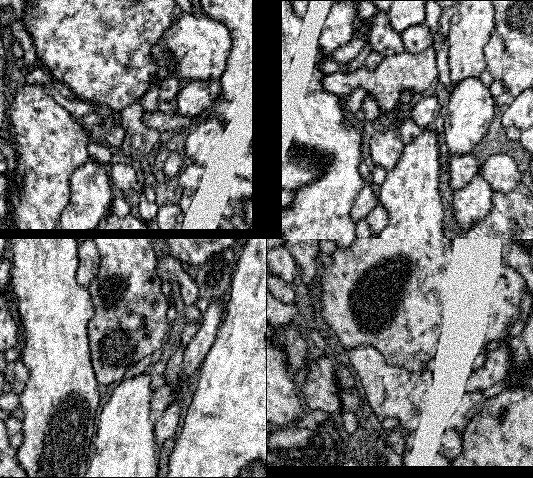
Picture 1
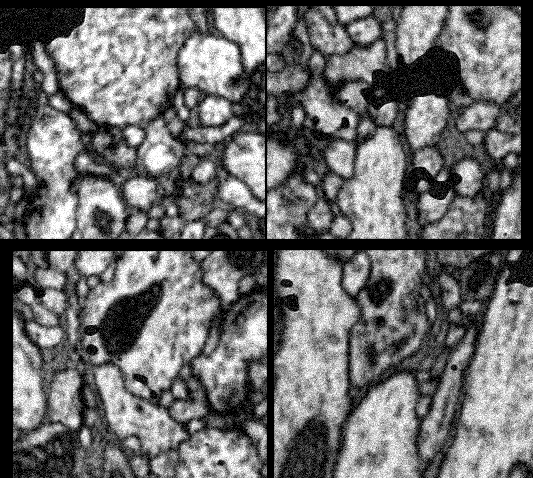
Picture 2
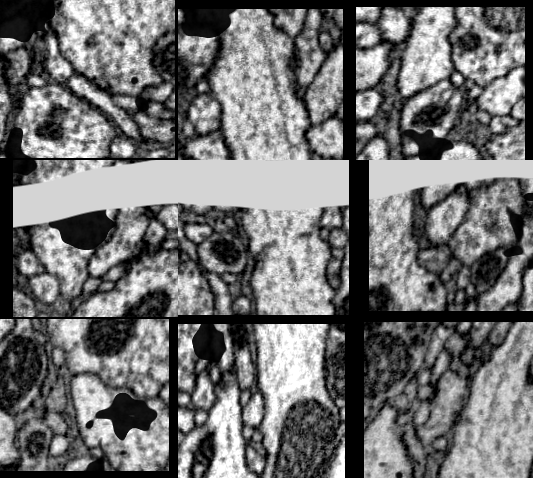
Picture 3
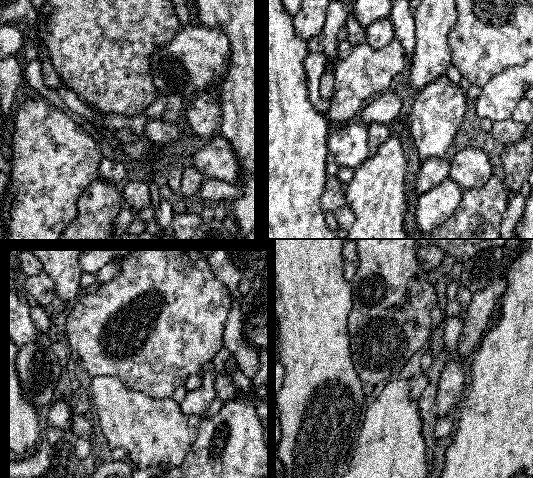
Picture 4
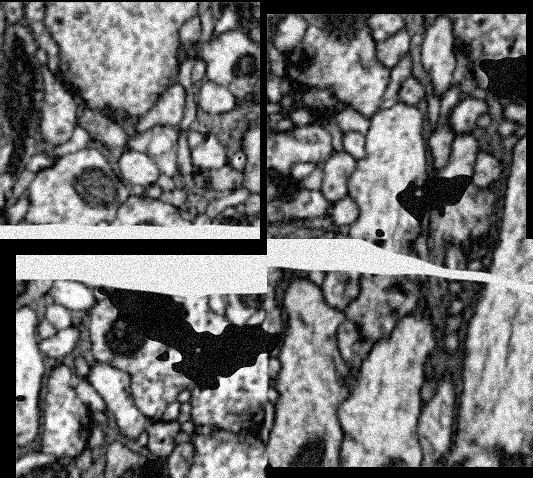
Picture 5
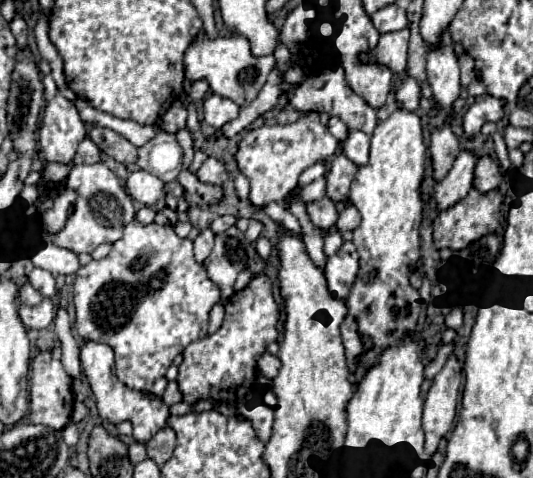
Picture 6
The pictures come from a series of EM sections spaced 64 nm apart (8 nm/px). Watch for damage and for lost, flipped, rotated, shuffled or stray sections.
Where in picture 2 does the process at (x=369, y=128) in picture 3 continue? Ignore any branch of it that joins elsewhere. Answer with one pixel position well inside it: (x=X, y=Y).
(x=367, y=128)

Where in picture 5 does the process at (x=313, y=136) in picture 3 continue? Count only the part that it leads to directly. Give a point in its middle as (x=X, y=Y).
(x=353, y=141)

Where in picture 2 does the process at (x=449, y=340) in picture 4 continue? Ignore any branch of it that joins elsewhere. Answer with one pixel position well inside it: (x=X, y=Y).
(x=455, y=335)

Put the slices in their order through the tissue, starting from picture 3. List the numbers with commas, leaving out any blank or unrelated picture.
3, 4, 1, 2, 6, 5

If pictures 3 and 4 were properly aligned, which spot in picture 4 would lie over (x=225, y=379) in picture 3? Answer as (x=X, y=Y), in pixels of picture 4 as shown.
(x=242, y=369)

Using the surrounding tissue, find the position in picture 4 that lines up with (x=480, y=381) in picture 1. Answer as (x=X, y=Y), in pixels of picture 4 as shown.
(x=193, y=404)

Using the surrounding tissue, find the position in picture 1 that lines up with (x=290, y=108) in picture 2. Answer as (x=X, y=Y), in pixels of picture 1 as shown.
(x=342, y=107)

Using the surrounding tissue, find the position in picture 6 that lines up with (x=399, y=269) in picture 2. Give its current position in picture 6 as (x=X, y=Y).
(x=388, y=257)

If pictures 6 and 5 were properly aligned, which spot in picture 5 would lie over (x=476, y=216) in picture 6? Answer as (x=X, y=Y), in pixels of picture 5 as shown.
(x=470, y=216)

